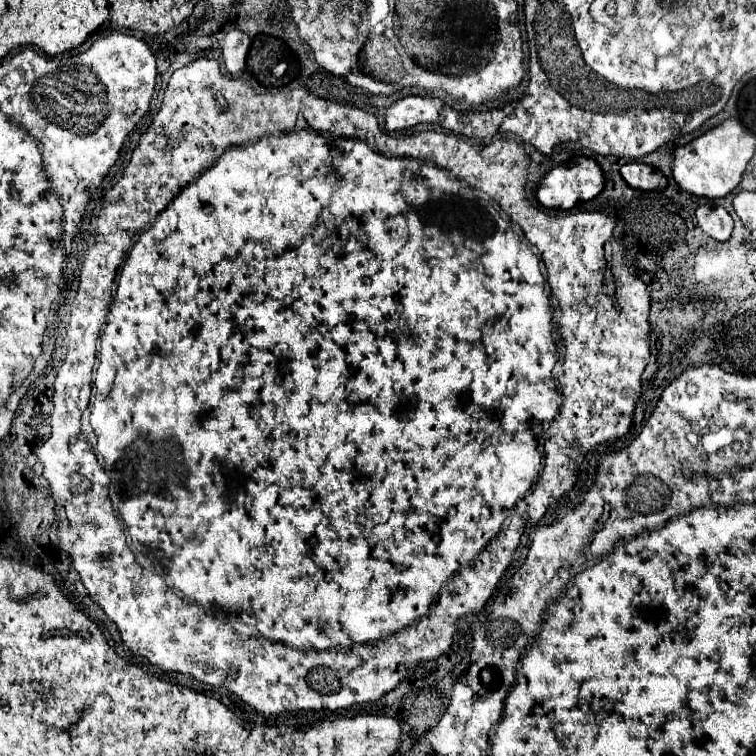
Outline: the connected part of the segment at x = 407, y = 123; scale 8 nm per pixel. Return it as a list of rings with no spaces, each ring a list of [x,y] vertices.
[[[407,95],[397,99],[385,113],[385,129],[399,131],[409,129],[419,123],[437,123],[439,111],[443,101],[439,97],[421,97],[421,95]]]

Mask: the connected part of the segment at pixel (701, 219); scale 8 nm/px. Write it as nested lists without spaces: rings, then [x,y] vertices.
[[[701,205],[695,211],[699,227],[711,235],[715,241],[727,241],[729,235],[733,233],[733,219],[723,207],[711,207],[711,205]]]

